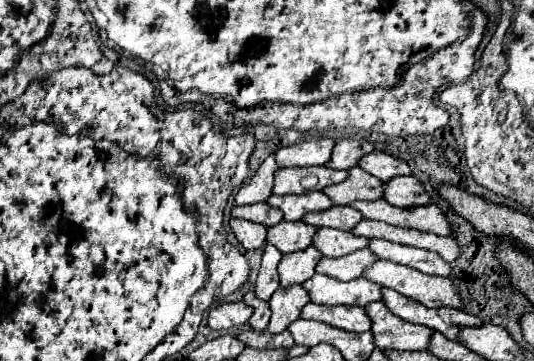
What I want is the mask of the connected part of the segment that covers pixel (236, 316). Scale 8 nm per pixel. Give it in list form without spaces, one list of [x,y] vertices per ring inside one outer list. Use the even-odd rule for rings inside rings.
[[[242,300],[234,304],[222,304],[210,310],[208,326],[220,332],[234,332],[248,322],[252,312],[254,310],[250,310],[250,306],[246,306]]]

